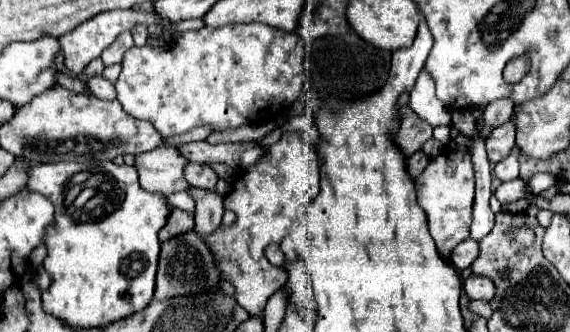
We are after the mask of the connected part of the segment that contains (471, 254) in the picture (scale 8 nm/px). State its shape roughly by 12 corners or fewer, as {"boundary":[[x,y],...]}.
{"boundary":[[474,239],[462,241],[452,251],[452,265],[466,269],[478,259],[480,247]]}

